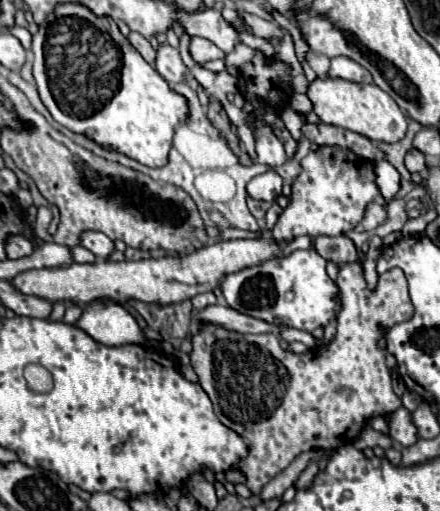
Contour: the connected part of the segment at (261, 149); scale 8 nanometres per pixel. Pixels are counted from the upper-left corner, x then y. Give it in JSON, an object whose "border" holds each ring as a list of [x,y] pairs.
{"border":[[[259,128],[259,132],[253,130],[253,136],[255,136],[257,162],[267,166],[281,166],[287,160],[283,142],[275,136],[275,132],[271,132],[271,128]]]}

